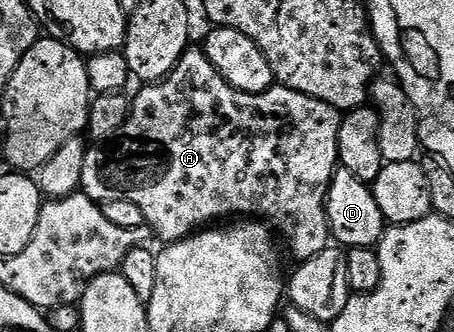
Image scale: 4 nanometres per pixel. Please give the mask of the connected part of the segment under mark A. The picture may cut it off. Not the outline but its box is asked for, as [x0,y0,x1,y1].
[82,48,340,262]

